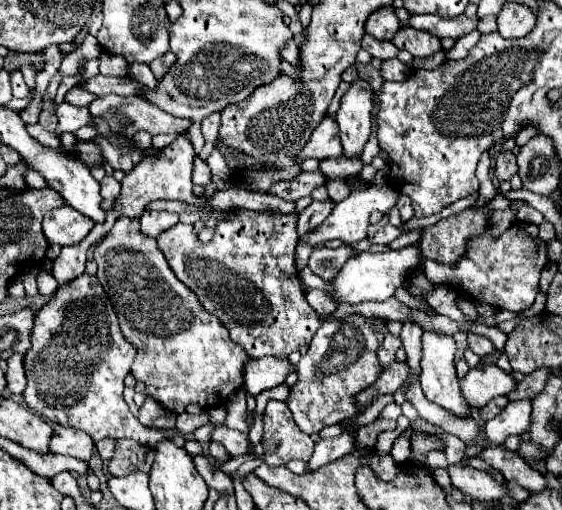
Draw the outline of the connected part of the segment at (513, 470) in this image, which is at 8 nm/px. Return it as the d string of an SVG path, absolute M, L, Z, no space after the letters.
M495 446L495 448L483 450L481 458L485 462L489 462L495 470L499 470L505 476L505 480L517 482L519 486L523 486L531 494L541 492L543 486L545 486L543 474L539 476L537 472L533 472L533 468L527 466L525 460L517 452L509 452L509 450L503 450L503 448Z

